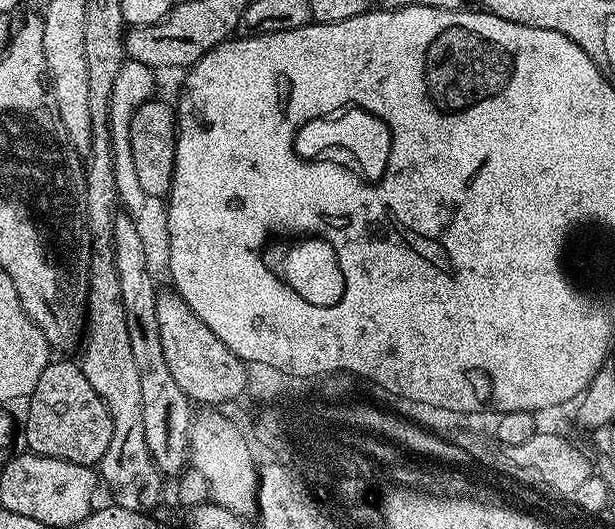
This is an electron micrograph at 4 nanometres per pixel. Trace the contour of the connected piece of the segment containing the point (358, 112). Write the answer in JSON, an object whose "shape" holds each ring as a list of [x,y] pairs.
{"shape":[[[348,107],[338,115],[329,117],[318,117],[305,127],[301,127],[295,136],[295,154],[308,159],[323,159],[334,149],[340,149],[343,153],[348,153],[355,160],[354,168],[366,180],[374,183],[385,175],[389,155],[391,154],[391,132],[387,124],[377,115],[358,107]]]}

